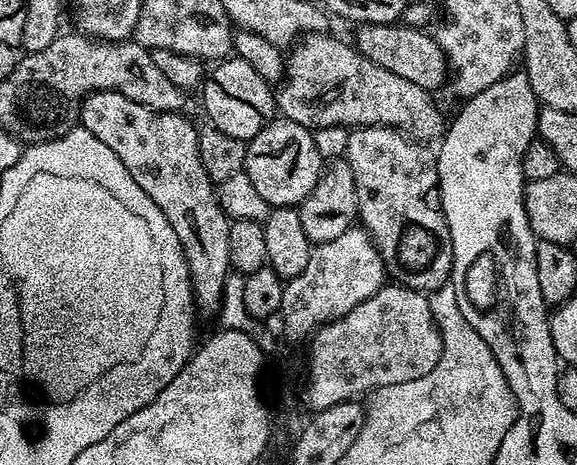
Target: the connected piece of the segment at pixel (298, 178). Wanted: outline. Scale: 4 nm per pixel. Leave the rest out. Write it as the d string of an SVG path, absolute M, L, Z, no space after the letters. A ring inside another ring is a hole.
M283 117L273 118L272 122L257 133L253 139L247 140L247 151L243 172L249 175L251 184L258 189L258 194L271 208L296 207L312 192L322 170L322 160L315 145L313 132L307 127Z

